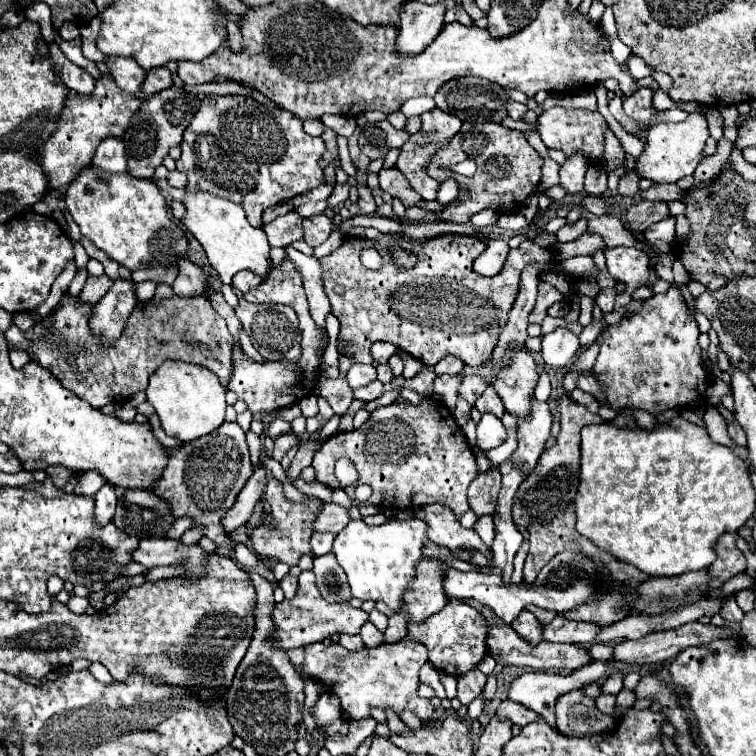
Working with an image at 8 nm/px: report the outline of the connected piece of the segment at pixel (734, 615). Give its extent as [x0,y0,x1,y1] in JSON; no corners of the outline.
[719,596,743,622]

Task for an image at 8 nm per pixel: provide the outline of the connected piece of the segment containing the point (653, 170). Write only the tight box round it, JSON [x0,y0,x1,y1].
[635,114,709,184]

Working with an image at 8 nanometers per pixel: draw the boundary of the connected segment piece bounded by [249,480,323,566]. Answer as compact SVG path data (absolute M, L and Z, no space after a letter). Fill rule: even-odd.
M269 480L267 490L265 490L265 500L271 506L271 514L273 514L275 524L273 524L273 528L271 526L257 526L251 530L249 538L253 542L253 550L263 558L277 558L279 562L295 566L299 562L301 554L311 554L311 546L309 546L309 538L313 534L311 522L317 516L323 502L319 502L319 500L313 500L309 504L287 502L283 496L283 486L279 480Z

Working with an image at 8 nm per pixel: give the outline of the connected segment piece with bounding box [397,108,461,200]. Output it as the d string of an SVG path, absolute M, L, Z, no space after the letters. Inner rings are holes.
M433 108L429 112L423 112L421 114L421 130L415 132L413 136L409 136L409 140L403 144L401 148L401 154L399 154L399 160L397 160L397 168L407 176L409 184L425 198L425 200L437 200L437 190L441 186L441 182L437 182L433 176L427 174L425 166L431 162L431 156L435 156L435 148L437 144L447 144L457 132L461 130L461 120L451 116L451 114L445 114L443 110L439 108Z

